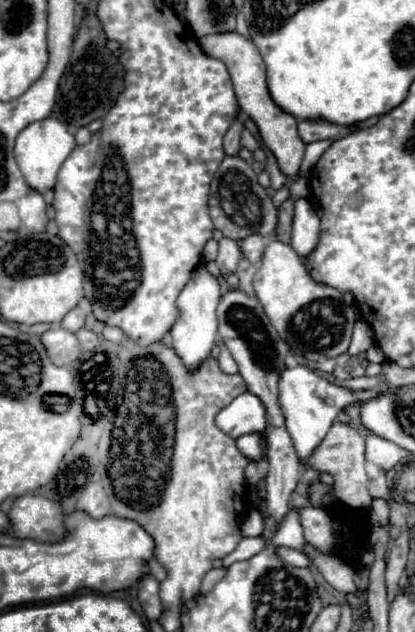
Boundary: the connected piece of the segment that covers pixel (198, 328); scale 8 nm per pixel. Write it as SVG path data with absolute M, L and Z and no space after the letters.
M198 265L196 271L192 273L190 281L182 289L178 297L178 307L180 307L180 319L172 327L172 347L176 355L180 357L182 365L188 371L196 371L208 357L216 341L216 307L220 301L220 285L218 279L212 277L206 269L206 265Z

